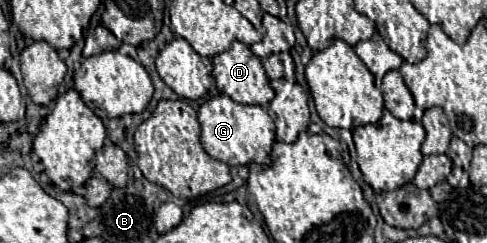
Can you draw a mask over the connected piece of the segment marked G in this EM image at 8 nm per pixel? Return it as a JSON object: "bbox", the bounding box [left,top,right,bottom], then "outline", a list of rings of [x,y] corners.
{"bbox":[199,96,275,166],"outline":[[[217,96],[201,104],[199,108],[201,122],[201,144],[209,156],[225,162],[227,166],[243,164],[269,164],[271,146],[275,142],[275,124],[273,118],[261,106],[237,104],[229,96]]]}

